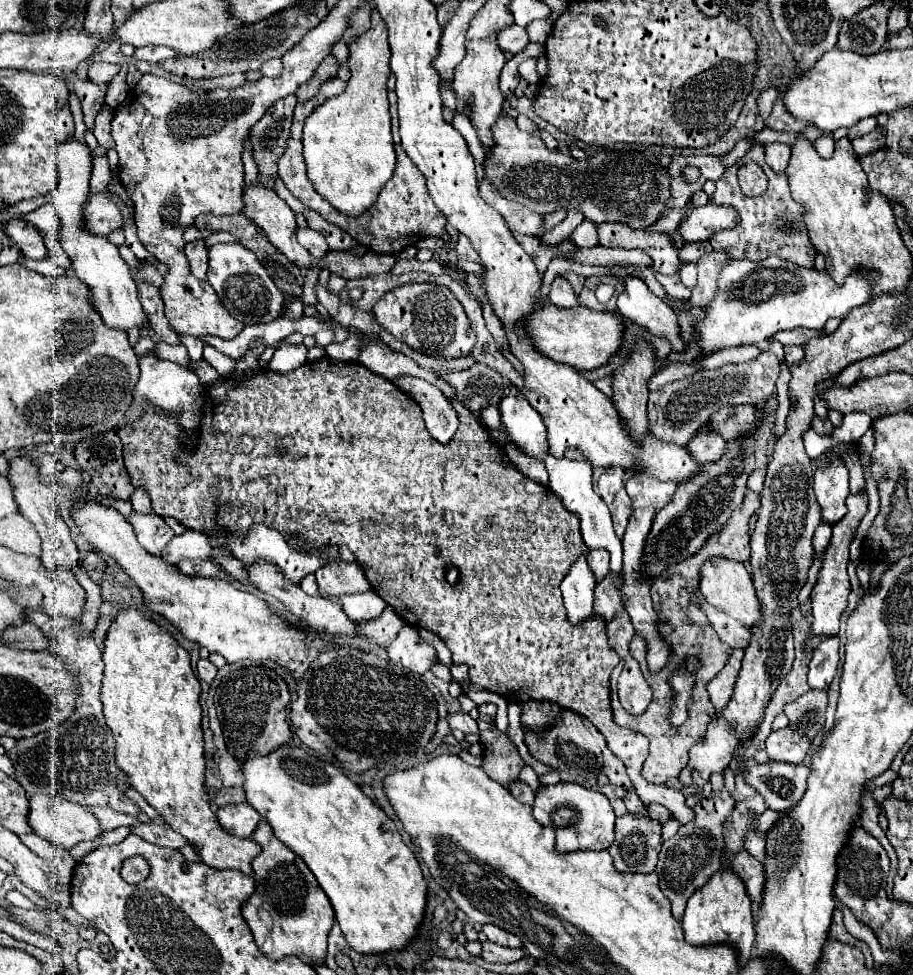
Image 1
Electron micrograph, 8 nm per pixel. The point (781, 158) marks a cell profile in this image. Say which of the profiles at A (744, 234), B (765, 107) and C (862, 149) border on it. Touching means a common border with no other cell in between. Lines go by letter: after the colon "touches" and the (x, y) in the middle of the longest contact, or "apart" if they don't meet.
A: touches (768, 164)
B: apart
C: apart

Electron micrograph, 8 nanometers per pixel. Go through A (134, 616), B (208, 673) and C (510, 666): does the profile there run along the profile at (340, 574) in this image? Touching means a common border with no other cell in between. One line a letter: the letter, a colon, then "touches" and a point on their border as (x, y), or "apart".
A: apart
B: apart
C: touches (363, 573)

